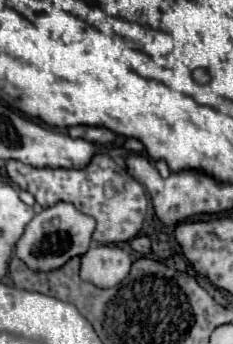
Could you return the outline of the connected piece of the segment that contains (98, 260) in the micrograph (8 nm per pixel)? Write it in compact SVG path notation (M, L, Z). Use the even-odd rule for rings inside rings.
M98 245L82 255L80 277L96 287L114 287L130 271L130 255L116 245Z

